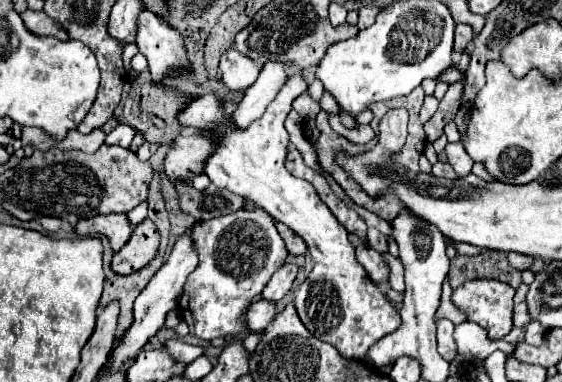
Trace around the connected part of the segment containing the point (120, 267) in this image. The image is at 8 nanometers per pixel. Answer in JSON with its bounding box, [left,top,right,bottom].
[113,219,159,275]

